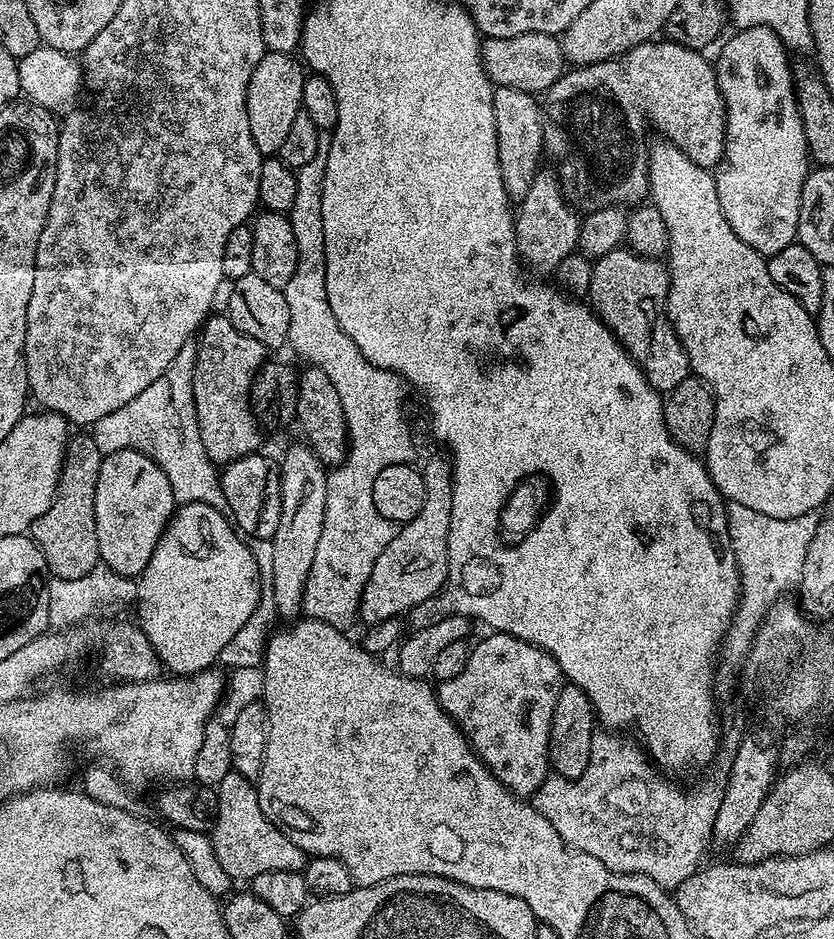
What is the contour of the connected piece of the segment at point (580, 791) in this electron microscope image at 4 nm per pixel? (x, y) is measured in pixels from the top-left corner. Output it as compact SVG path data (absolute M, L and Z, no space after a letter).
M608 730L597 731L592 738L588 763L584 765L584 771L576 779L567 780L555 774L545 776L544 781L541 782L540 787L534 793L536 809L548 819L550 826L554 826L554 830L558 830L558 834L569 848L577 848L579 852L585 852L586 854L594 854L594 858L598 858L598 862L605 864L611 872L633 872L635 876L650 878L655 884L662 886L666 890L675 890L682 882L686 882L686 878L690 878L698 871L702 864L700 859L703 858L704 851L709 851L710 833L714 826L714 818L718 814L718 806L722 800L722 794L724 793L723 783L719 779L717 781L704 780L697 788L692 788L689 792L683 792L682 789L675 788L668 781L671 779L665 778L653 767L643 747L637 746L631 739L629 739L630 741L623 740L620 736L623 735L613 734Z

